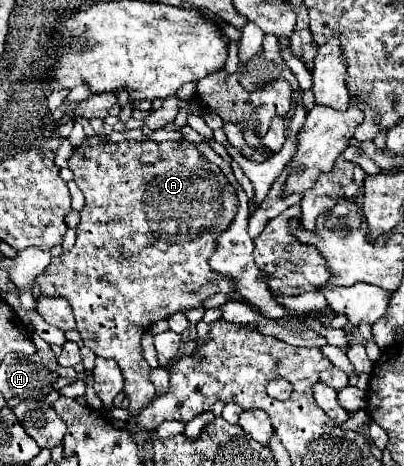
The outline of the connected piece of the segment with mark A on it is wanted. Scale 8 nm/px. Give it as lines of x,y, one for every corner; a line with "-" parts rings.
86,136
78,148
74,148
68,168
74,174
74,182
82,190
86,204
80,212
78,238
72,250
62,252
46,266
46,270
34,278
40,286
40,294
48,298
68,298
76,328
84,344
104,358
118,362
126,382
124,394
130,398
130,416
146,406
156,394
148,380
150,366
142,358
140,338
156,320
166,320
176,312
186,312
204,304
212,294
230,294
234,280
210,270
210,256
218,246
218,234
230,228
238,212
238,198
234,186
212,166
194,146
182,142
100,142

